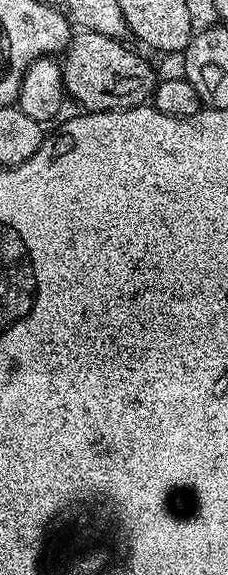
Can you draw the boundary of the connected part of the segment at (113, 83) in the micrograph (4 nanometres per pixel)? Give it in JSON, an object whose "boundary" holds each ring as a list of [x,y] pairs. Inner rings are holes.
{"boundary":[[[80,30],[73,33],[67,50],[62,55],[64,89],[67,97],[80,105],[84,112],[128,110],[132,106],[145,105],[156,88],[158,74],[144,58],[124,47],[123,41],[102,36],[98,32]]]}

